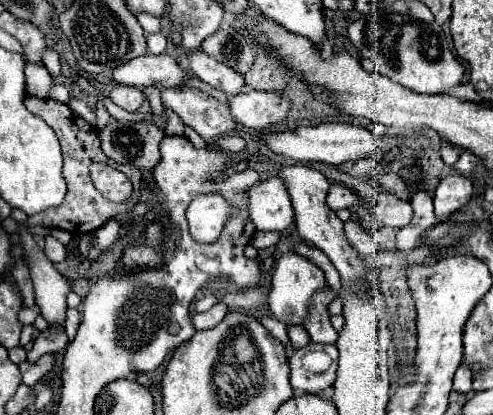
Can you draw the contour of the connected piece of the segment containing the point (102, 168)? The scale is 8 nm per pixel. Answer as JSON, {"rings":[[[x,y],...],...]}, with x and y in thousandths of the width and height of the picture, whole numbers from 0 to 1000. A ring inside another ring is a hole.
{"rings":[[[191,393],[183,402],[187,431],[195,455],[215,475],[215,480],[231,480],[231,484],[256,484],[268,465],[268,446],[256,431],[256,422],[247,422],[243,412],[211,398],[211,393]]]}

